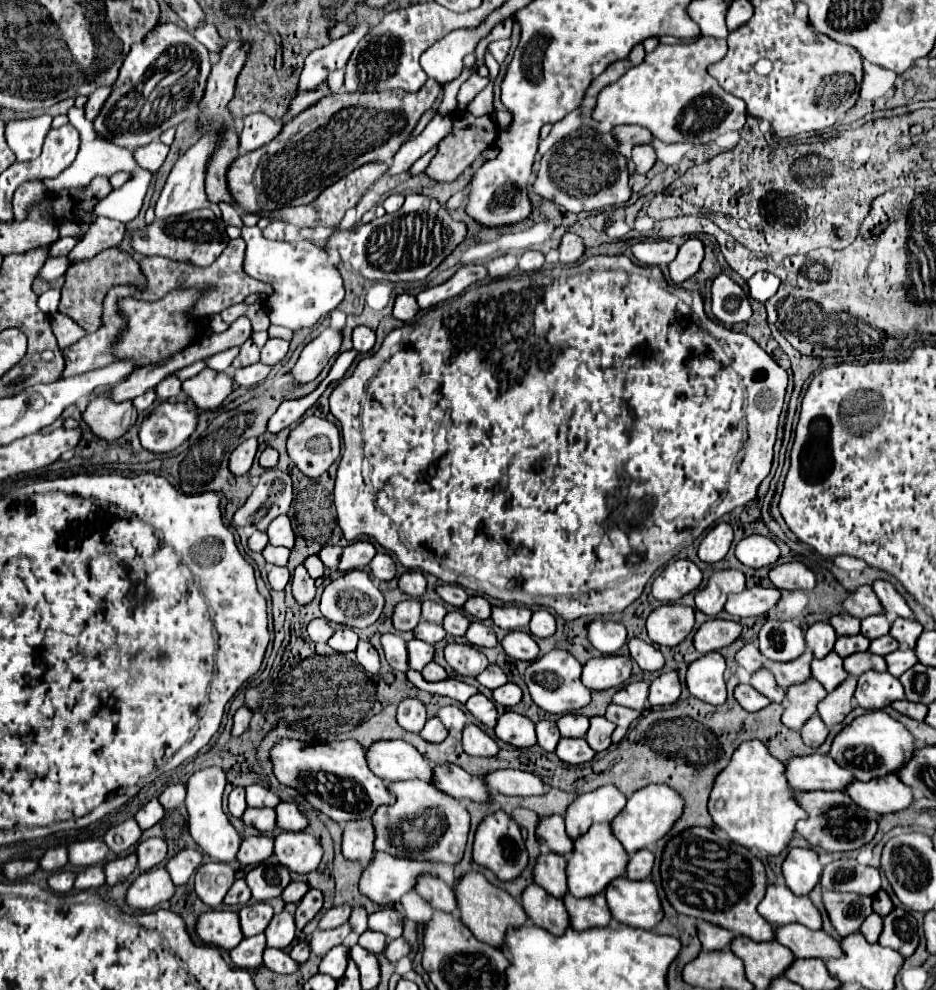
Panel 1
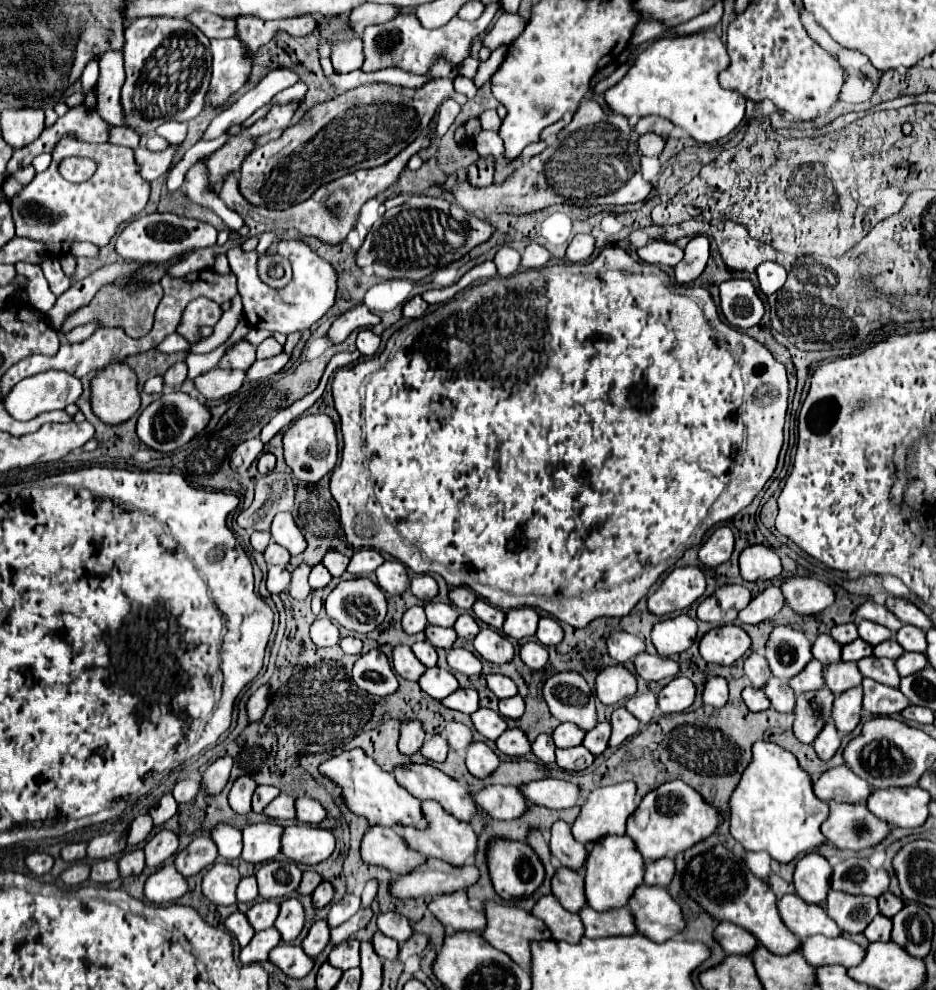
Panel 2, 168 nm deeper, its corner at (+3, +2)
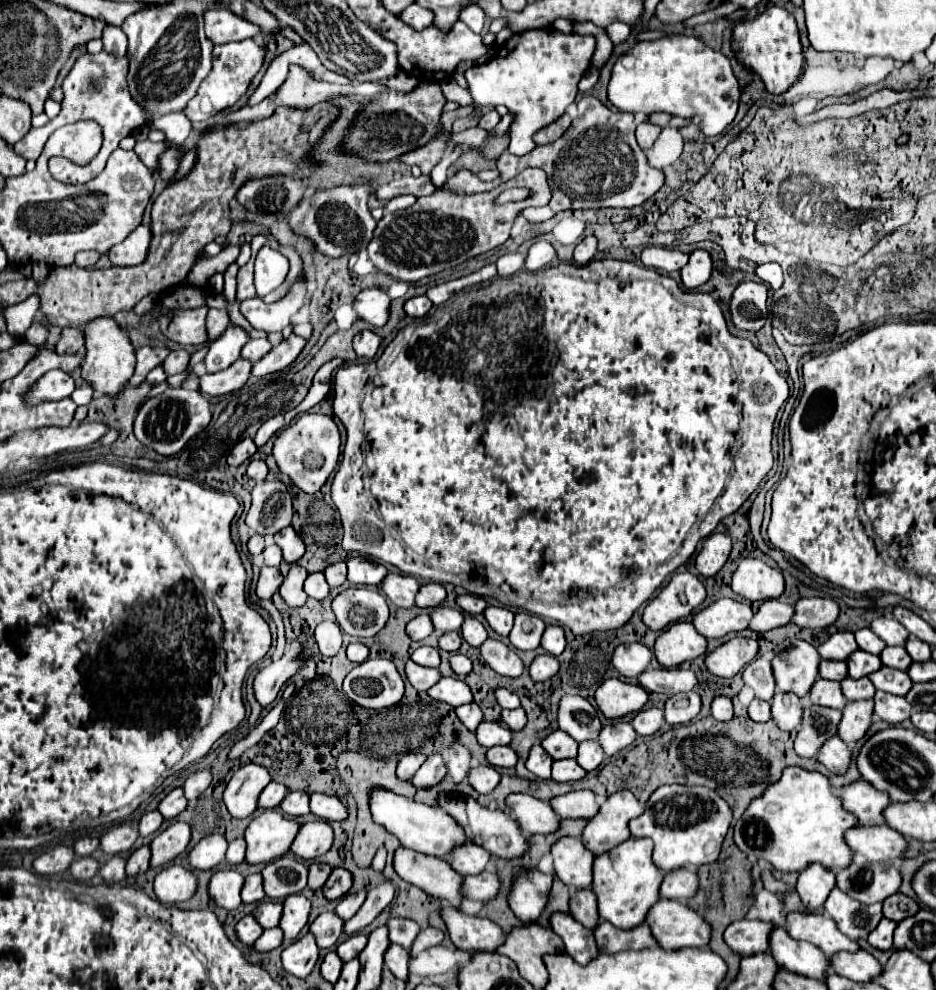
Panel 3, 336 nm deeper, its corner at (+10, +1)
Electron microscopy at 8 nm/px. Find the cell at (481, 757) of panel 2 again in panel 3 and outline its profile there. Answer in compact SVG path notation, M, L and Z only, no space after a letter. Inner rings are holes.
M480 765L476 769L470 771L468 775L468 783L478 791L478 793L490 793L494 791L494 787L500 783L500 775L494 767L490 765Z

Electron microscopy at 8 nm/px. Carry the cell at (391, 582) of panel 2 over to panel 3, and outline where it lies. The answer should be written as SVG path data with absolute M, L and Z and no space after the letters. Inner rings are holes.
M390 573L382 583L382 591L386 593L386 597L392 603L396 603L396 607L404 607L404 609L410 609L416 605L414 599L418 589L420 589L420 581L408 575L402 577L402 575Z

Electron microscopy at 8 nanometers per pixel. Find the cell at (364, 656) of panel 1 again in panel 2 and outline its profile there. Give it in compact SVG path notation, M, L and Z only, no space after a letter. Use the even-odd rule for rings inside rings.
M375 648L357 658L353 666L353 680L363 692L375 696L389 696L399 686L387 656Z

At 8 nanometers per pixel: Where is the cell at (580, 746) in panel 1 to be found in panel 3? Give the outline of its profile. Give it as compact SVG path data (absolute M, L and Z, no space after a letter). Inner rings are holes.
M560 759L552 763L552 779L558 783L578 781L586 775L586 771L574 759Z

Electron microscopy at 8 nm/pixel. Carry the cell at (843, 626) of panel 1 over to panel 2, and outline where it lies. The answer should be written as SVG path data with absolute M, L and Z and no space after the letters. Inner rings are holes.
M847 622L847 624L833 626L833 628L831 628L831 636L833 636L839 644L847 644L847 642L853 642L859 634L857 634L857 626L855 626L853 622Z

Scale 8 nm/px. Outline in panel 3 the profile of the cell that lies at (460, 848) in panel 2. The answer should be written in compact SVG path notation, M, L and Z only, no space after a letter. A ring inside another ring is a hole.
M468 841L464 847L452 851L452 869L460 875L480 875L490 861L490 853Z

